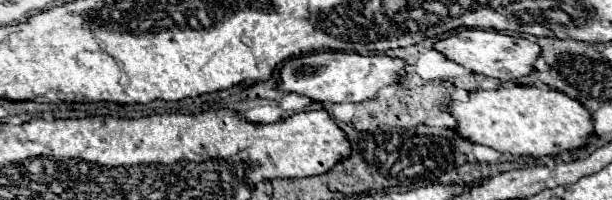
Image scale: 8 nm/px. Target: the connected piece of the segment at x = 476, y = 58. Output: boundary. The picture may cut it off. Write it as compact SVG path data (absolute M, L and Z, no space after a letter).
M464 29L460 33L454 33L446 39L440 39L434 43L434 49L446 55L450 61L466 67L472 73L496 77L500 81L518 79L522 75L532 73L532 65L536 57L540 55L540 47L524 37L510 37L502 35L498 31L486 31L486 29Z

